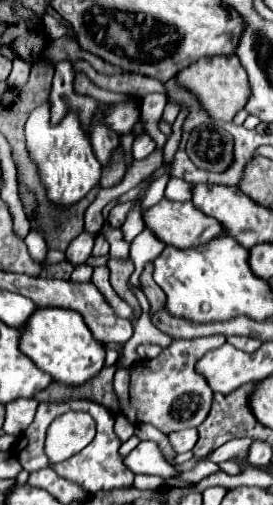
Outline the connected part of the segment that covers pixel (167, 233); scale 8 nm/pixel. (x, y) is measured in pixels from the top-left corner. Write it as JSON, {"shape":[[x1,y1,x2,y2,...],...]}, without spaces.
{"shape":[[161,199,157,205,143,211,143,223,159,241,163,241,165,245,177,247,177,249,189,249,189,247,203,245,225,233,223,225,219,225,219,221,215,221,213,217,207,217,191,201,175,203,169,199]]}

